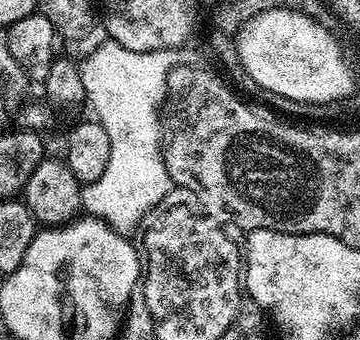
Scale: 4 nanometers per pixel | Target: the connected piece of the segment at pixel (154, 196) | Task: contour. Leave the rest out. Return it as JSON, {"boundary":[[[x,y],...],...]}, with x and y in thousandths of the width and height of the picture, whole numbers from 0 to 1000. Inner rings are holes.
{"boundary":[[[294,121],[225,185],[239,300],[253,303],[272,362],[303,391],[311,415],[292,509],[231,550],[228,618],[244,635],[281,644],[314,671],[339,671],[353,685],[364,685],[375,656],[392,653],[431,606],[439,612],[481,553],[447,429],[458,406],[447,329],[467,300],[464,218],[481,194],[475,171],[461,150],[372,150]]]}

